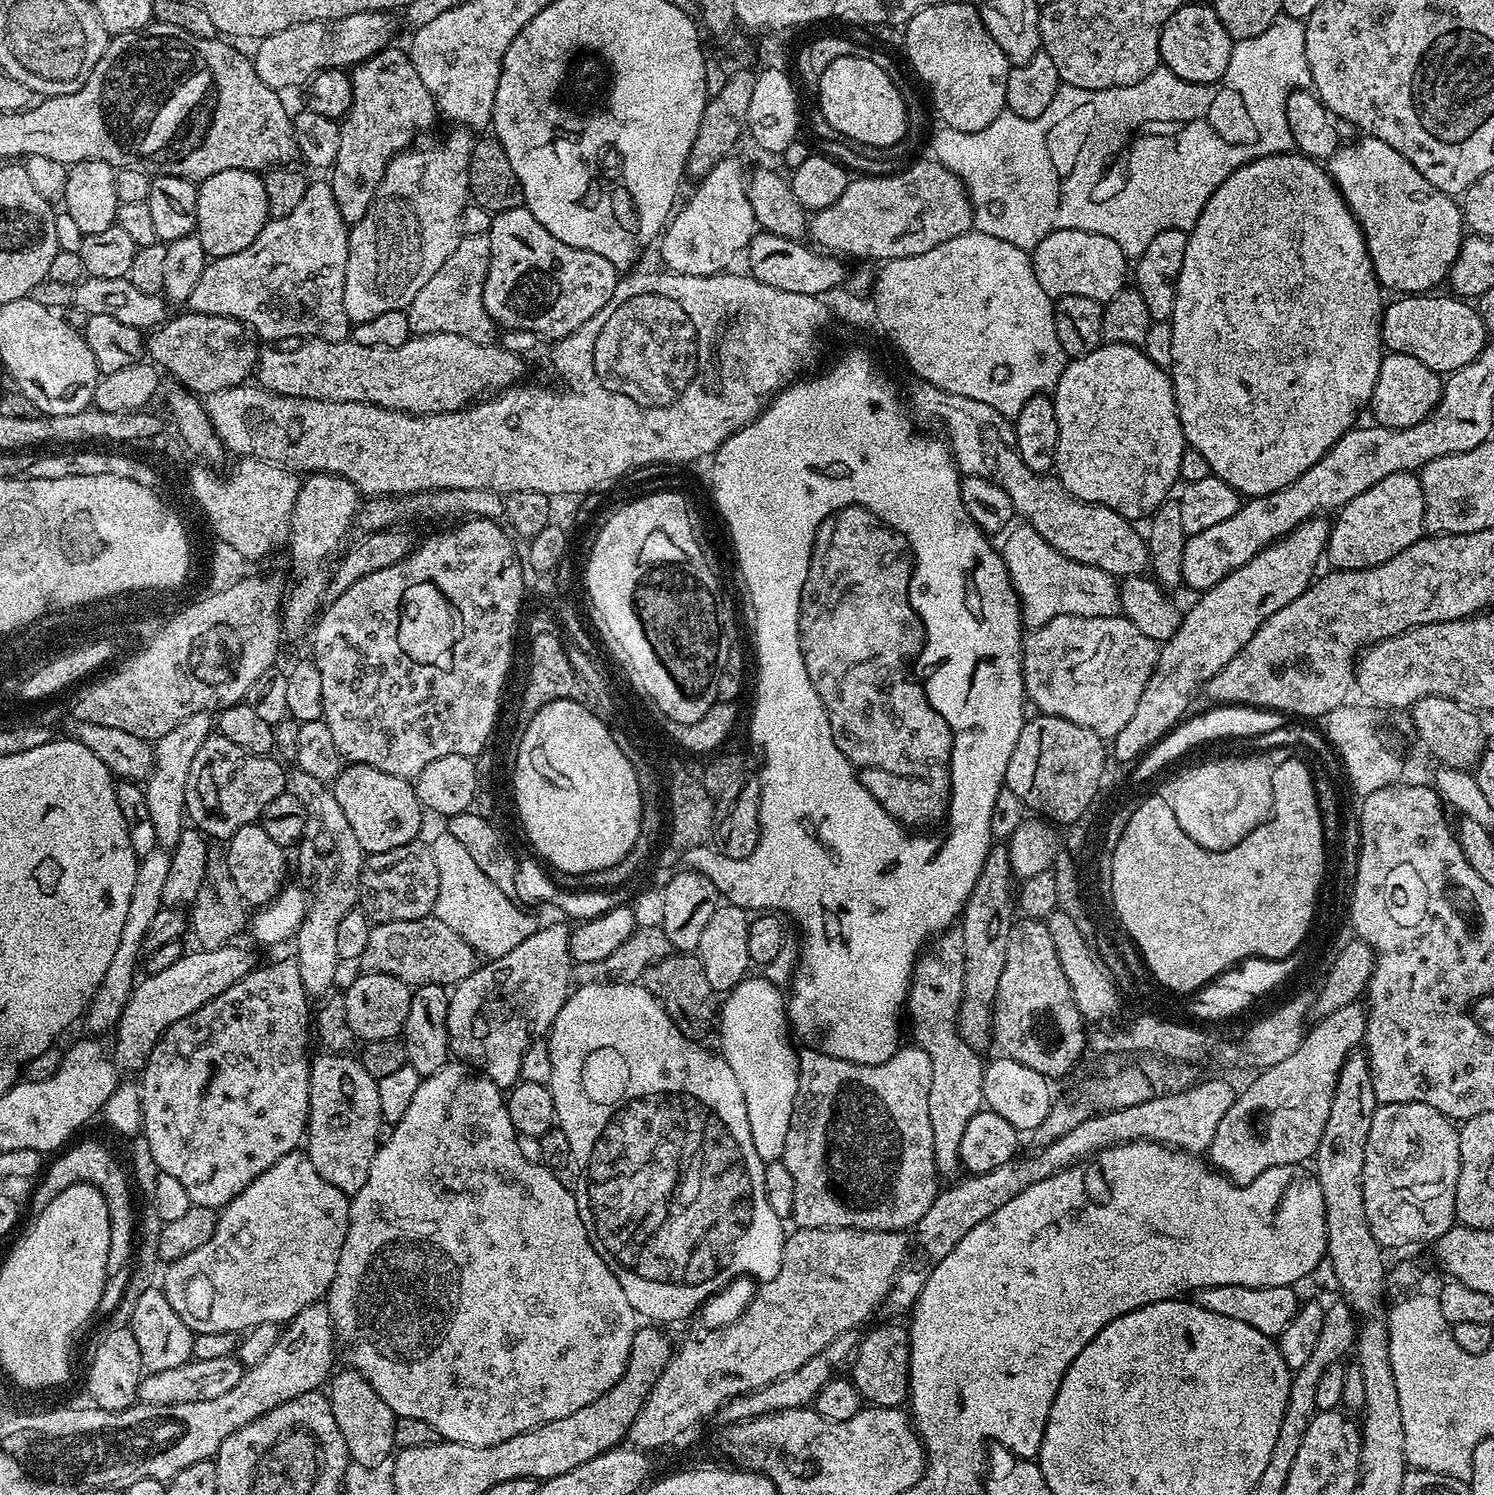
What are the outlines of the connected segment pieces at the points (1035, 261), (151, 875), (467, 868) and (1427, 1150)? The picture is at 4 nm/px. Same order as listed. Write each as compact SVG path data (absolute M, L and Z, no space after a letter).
M1054 230L1038 242L1038 246L1031 249L1032 269L1038 278L1038 286L1046 290L1046 294L1053 298L1061 296L1081 296L1094 298L1101 302L1113 300L1117 294L1124 291L1126 281L1124 275L1129 275L1130 260L1122 250L1118 250L1118 242L1106 238L1106 234L1094 234L1086 230Z
M156 847L150 854L139 857L134 874L134 890L130 893L130 907L126 913L126 926L122 926L122 938L118 938L118 950L114 950L114 959L106 970L106 978L98 986L94 998L89 1002L82 1017L83 1023L88 1023L89 1033L111 1033L120 1020L122 1010L130 998L132 989L137 983L136 963L141 963L144 949L144 935L154 922L154 914L162 906L162 890L166 887L166 873L170 870L170 855L163 847Z
M441 831L441 836L431 841L431 846L434 862L438 862L438 899L433 915L462 934L477 953L491 959L505 956L537 931L540 922L526 914L527 911L515 901L506 898L482 874L469 851L448 831Z
M1418 1102L1409 1104L1382 1104L1377 1107L1374 1118L1370 1122L1370 1138L1366 1138L1366 1158L1362 1174L1362 1194L1366 1202L1366 1218L1370 1222L1370 1234L1380 1243L1381 1249L1404 1248L1407 1244L1424 1244L1435 1242L1439 1236L1446 1234L1457 1223L1456 1219L1456 1187L1460 1173L1460 1134L1457 1125L1444 1116L1434 1106L1426 1106Z

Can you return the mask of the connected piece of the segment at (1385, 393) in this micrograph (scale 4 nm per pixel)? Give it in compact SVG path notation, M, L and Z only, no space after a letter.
M1388 352L1380 361L1378 378L1372 391L1370 409L1381 428L1409 428L1422 422L1433 412L1440 400L1441 373L1422 366L1418 358L1405 352Z

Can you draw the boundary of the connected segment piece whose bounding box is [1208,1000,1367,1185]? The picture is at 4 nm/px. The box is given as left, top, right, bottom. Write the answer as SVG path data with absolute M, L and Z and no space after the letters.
M1356 1001L1344 1006L1340 1010L1336 1010L1332 1014L1321 1017L1315 1021L1314 1028L1309 1027L1302 1042L1299 1044L1298 1049L1294 1050L1294 1054L1290 1057L1284 1058L1282 1062L1276 1063L1270 1068L1259 1071L1257 1076L1241 1093L1233 1099L1230 1109L1226 1110L1225 1117L1221 1122L1218 1122L1218 1129L1215 1131L1214 1138L1211 1140L1211 1146L1208 1151L1209 1163L1216 1168L1217 1171L1222 1172L1233 1184L1248 1185L1259 1174L1264 1173L1268 1169L1272 1169L1278 1165L1303 1165L1308 1159L1313 1159L1316 1155L1319 1142L1321 1142L1322 1133L1326 1128L1326 1121L1330 1114L1330 1105L1333 1102L1334 1090L1337 1086L1337 1074L1340 1072L1341 1067L1344 1065L1345 1058L1351 1055L1362 1043L1365 1034L1365 1022L1367 1020L1367 1007L1363 1001Z

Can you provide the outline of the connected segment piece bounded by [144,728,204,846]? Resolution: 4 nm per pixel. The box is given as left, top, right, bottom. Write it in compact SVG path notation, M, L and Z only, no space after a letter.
M180 728L170 730L168 736L155 741L156 760L152 763L152 772L144 784L146 806L150 806L150 818L154 822L154 834L157 845L168 846L178 842L178 834L186 826L186 778L190 774L190 762L194 762L194 754L198 754L198 746L202 746L204 736L184 736Z

